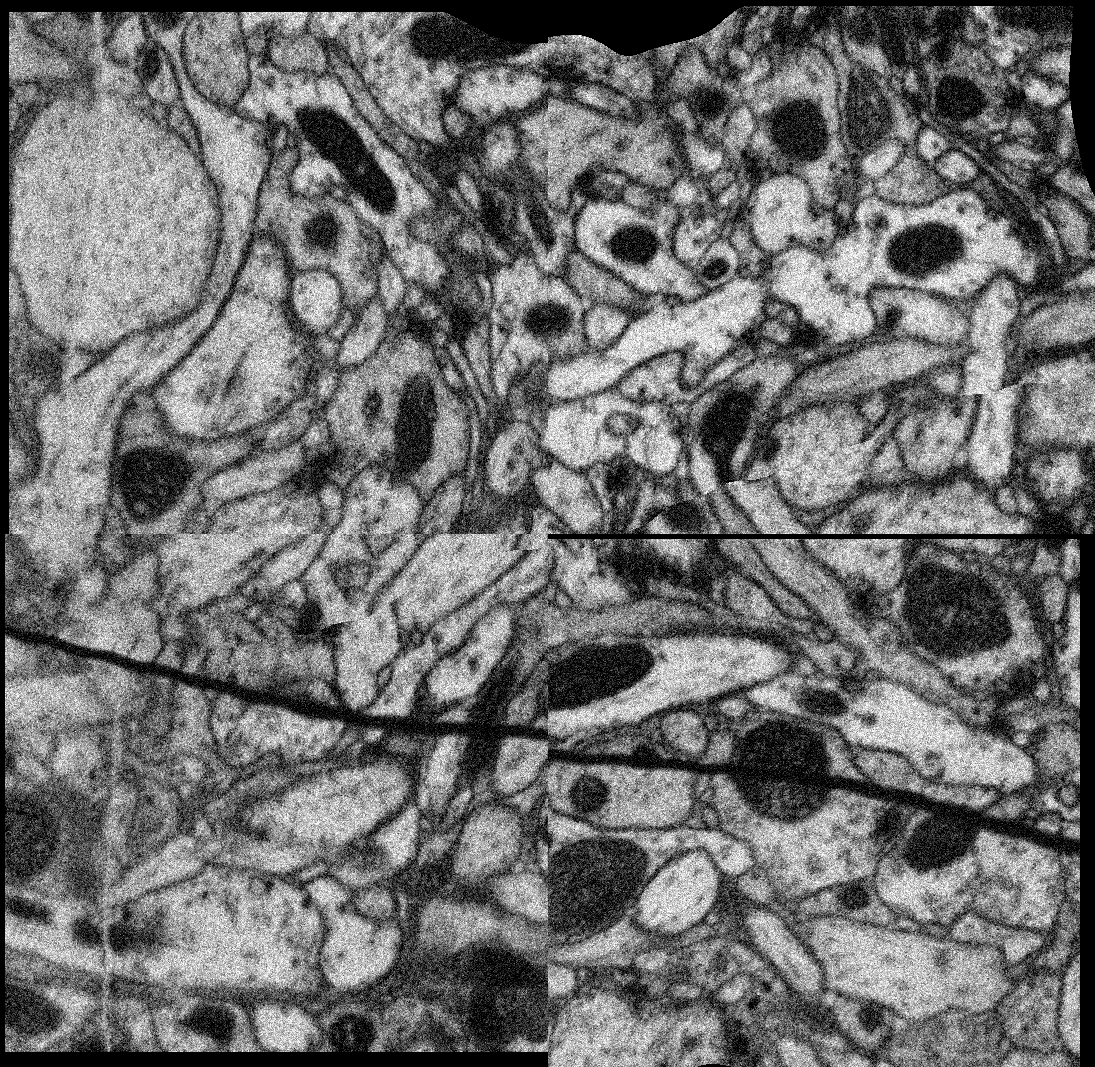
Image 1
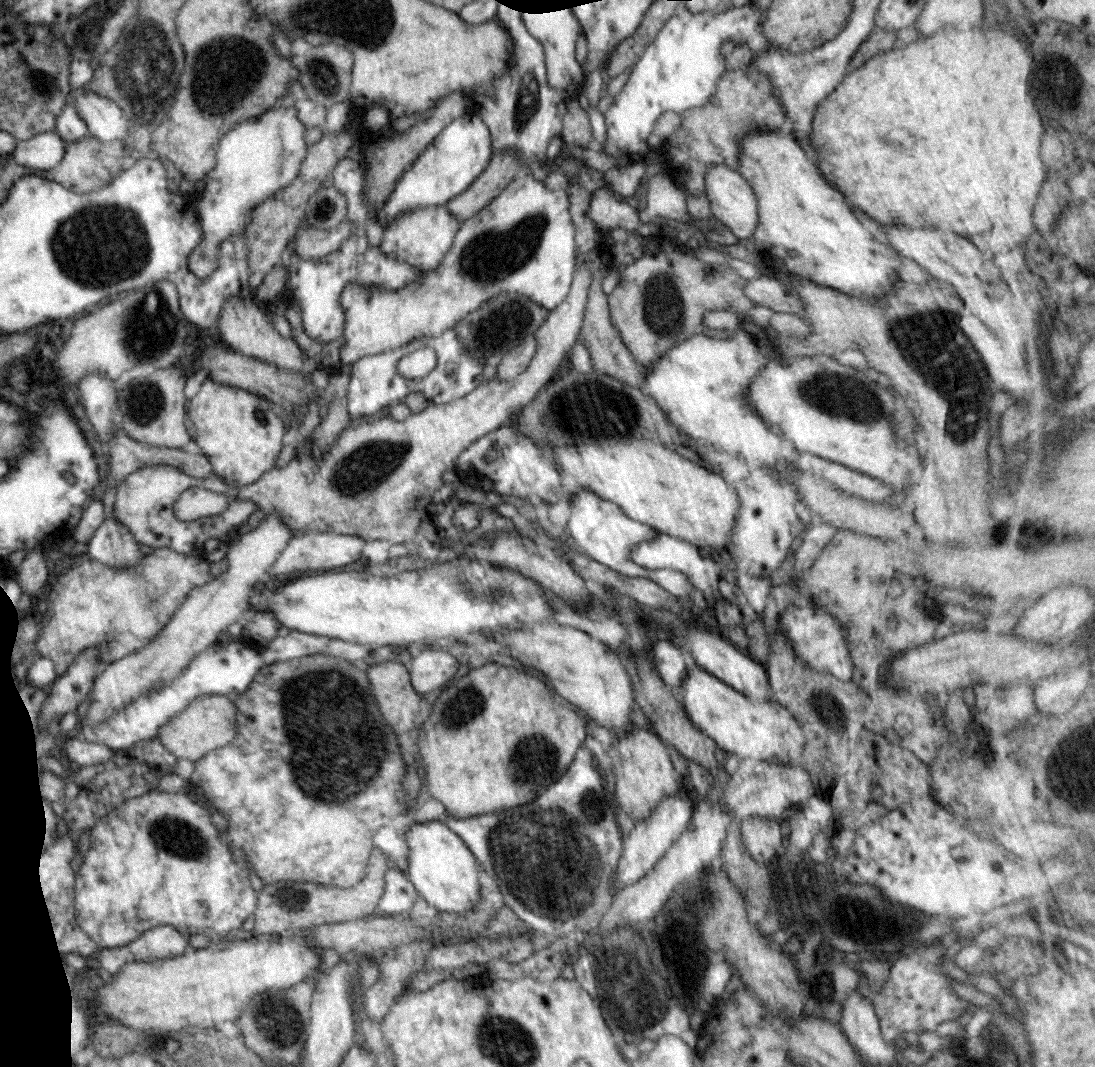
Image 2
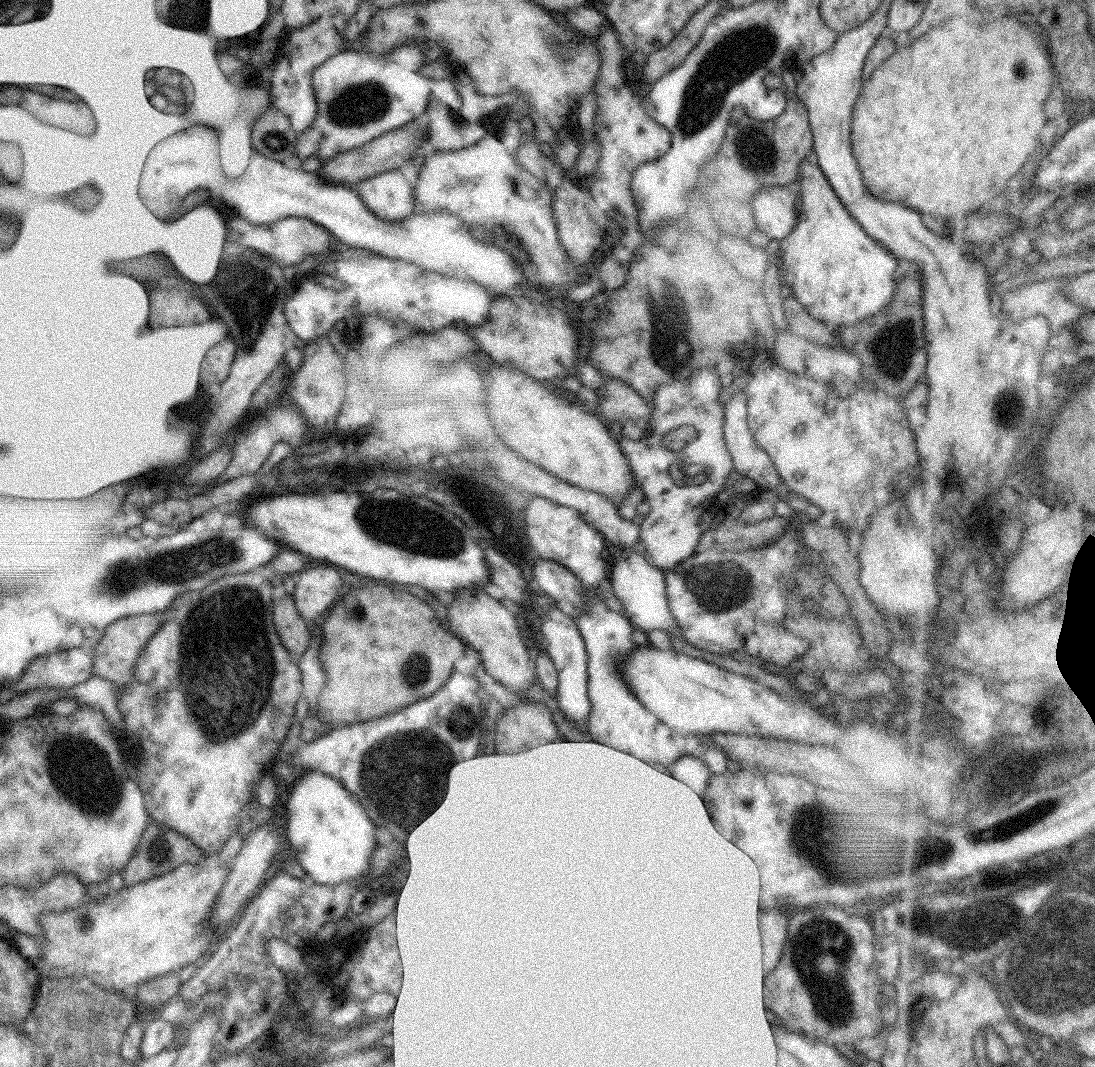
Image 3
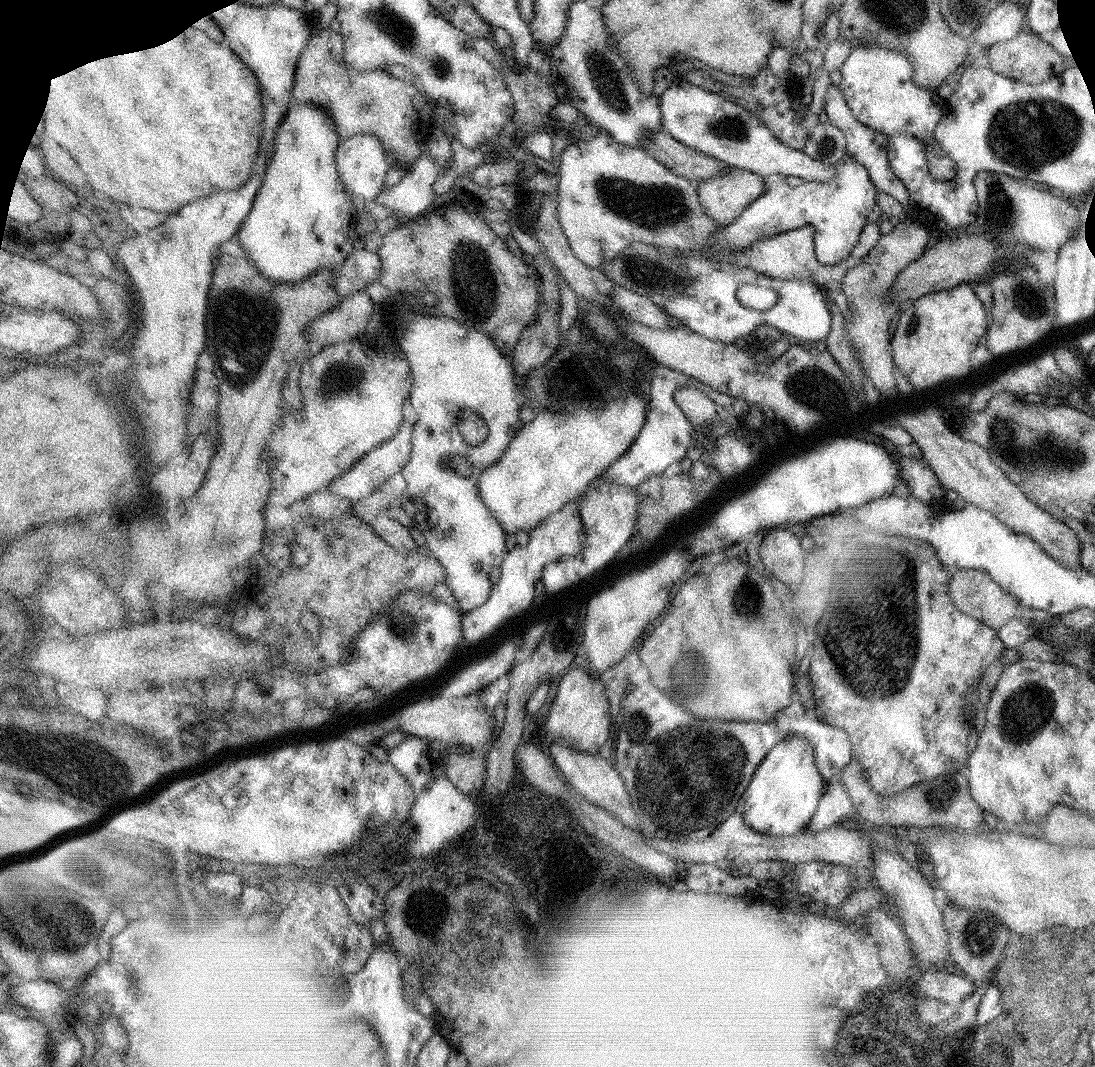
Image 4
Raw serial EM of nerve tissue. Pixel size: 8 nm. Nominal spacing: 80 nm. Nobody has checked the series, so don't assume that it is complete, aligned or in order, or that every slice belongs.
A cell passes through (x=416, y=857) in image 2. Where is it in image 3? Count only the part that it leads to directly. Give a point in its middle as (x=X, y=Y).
(x=324, y=825)

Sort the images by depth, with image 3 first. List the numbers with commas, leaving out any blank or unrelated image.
3, 1, 4, 2

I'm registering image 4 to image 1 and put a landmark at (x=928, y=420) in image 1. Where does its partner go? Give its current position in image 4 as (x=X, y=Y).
(x=1007, y=328)

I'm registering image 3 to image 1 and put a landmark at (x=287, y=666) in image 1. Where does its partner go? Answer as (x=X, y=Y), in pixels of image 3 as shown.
(x=744, y=551)

